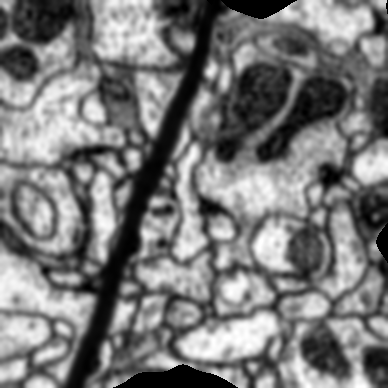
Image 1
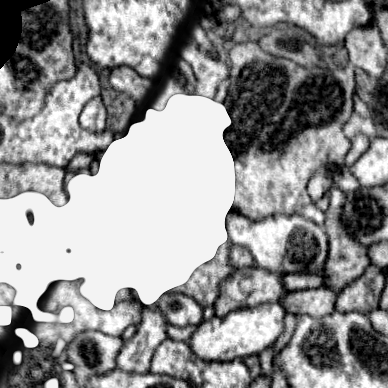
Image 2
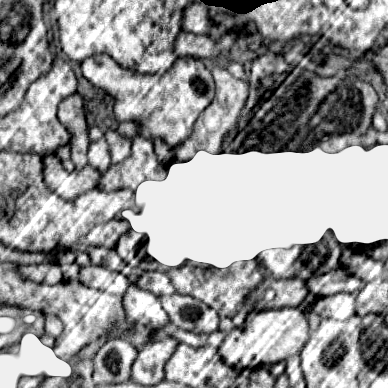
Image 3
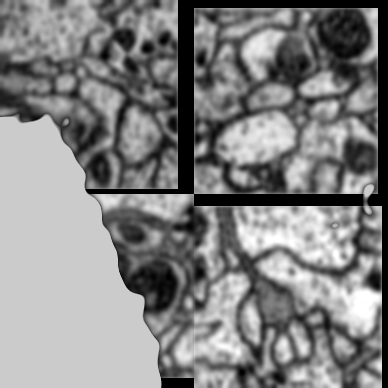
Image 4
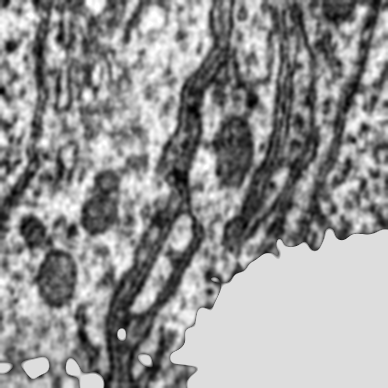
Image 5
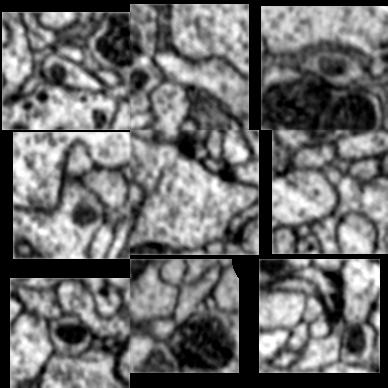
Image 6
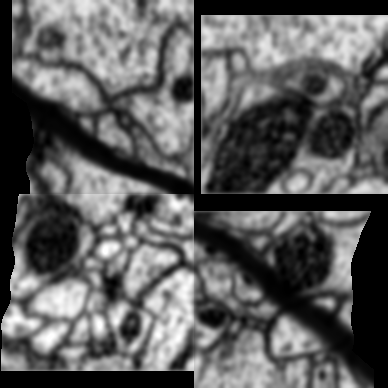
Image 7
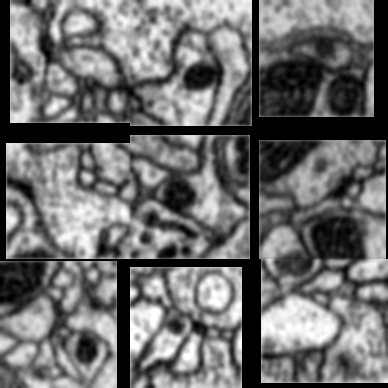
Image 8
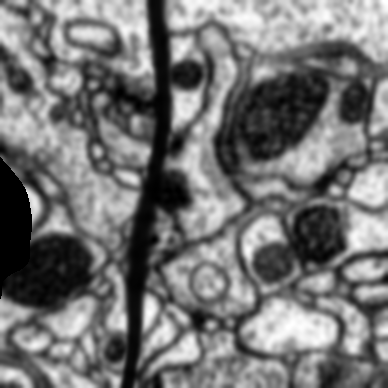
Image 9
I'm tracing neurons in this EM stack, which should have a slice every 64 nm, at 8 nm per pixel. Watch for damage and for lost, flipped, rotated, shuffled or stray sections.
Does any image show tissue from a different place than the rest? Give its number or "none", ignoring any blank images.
5

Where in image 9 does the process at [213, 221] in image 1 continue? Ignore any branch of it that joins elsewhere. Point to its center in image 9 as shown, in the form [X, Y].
[270, 259]

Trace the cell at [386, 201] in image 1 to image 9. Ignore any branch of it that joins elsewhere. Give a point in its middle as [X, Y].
[327, 232]

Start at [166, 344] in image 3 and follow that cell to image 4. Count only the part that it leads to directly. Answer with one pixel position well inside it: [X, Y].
[138, 184]

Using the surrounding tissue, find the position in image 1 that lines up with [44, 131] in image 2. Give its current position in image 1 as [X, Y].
[39, 127]

